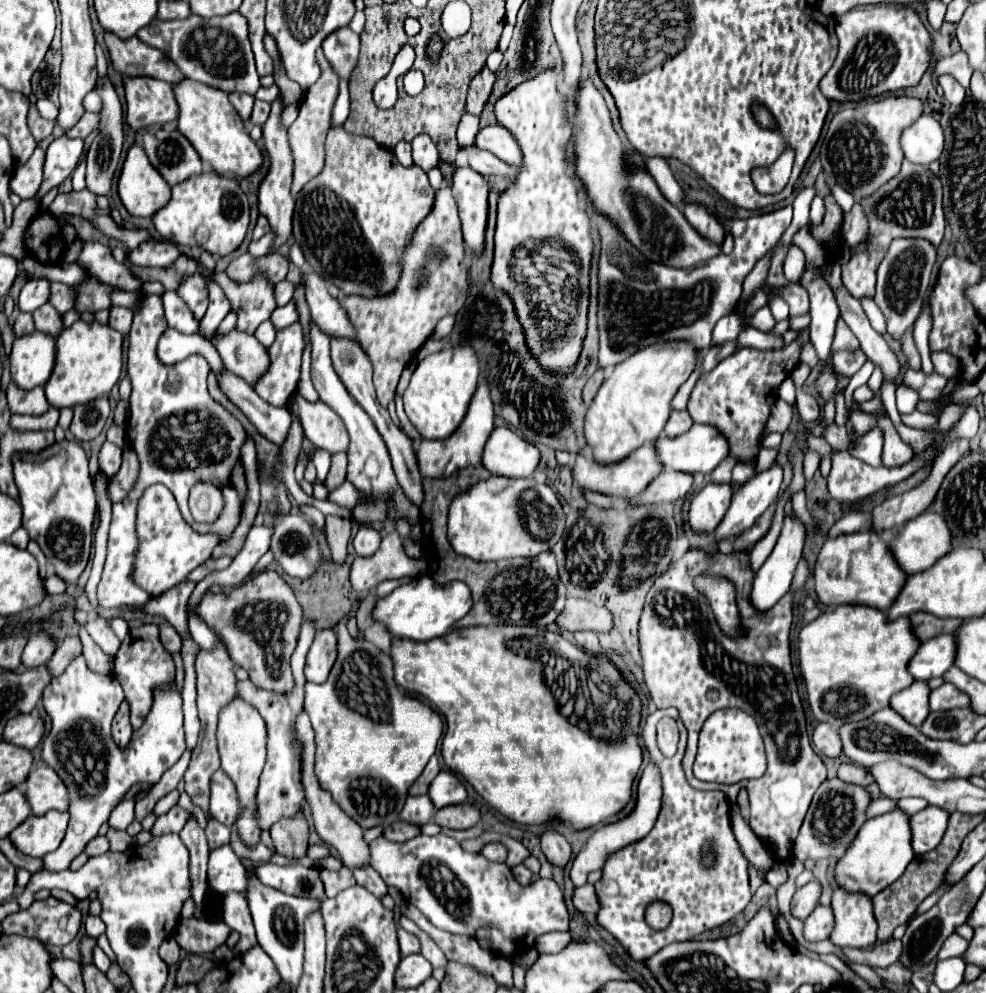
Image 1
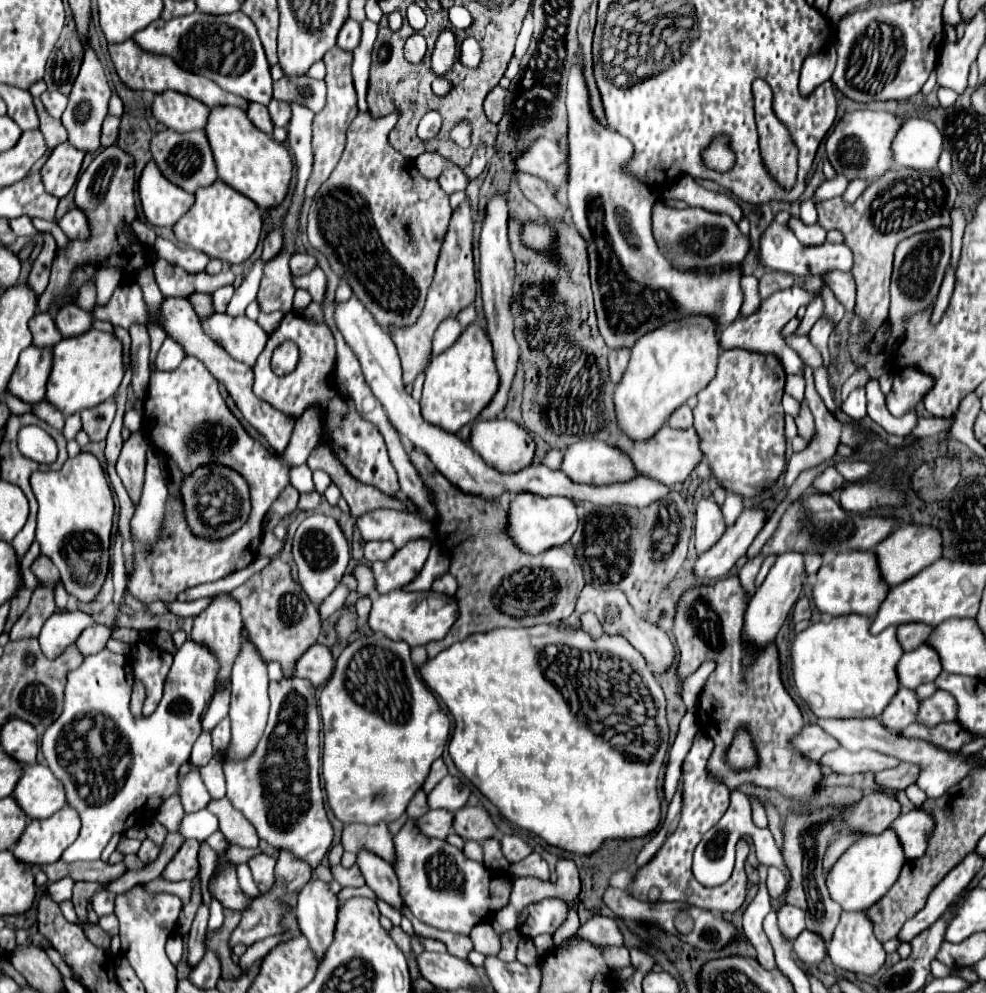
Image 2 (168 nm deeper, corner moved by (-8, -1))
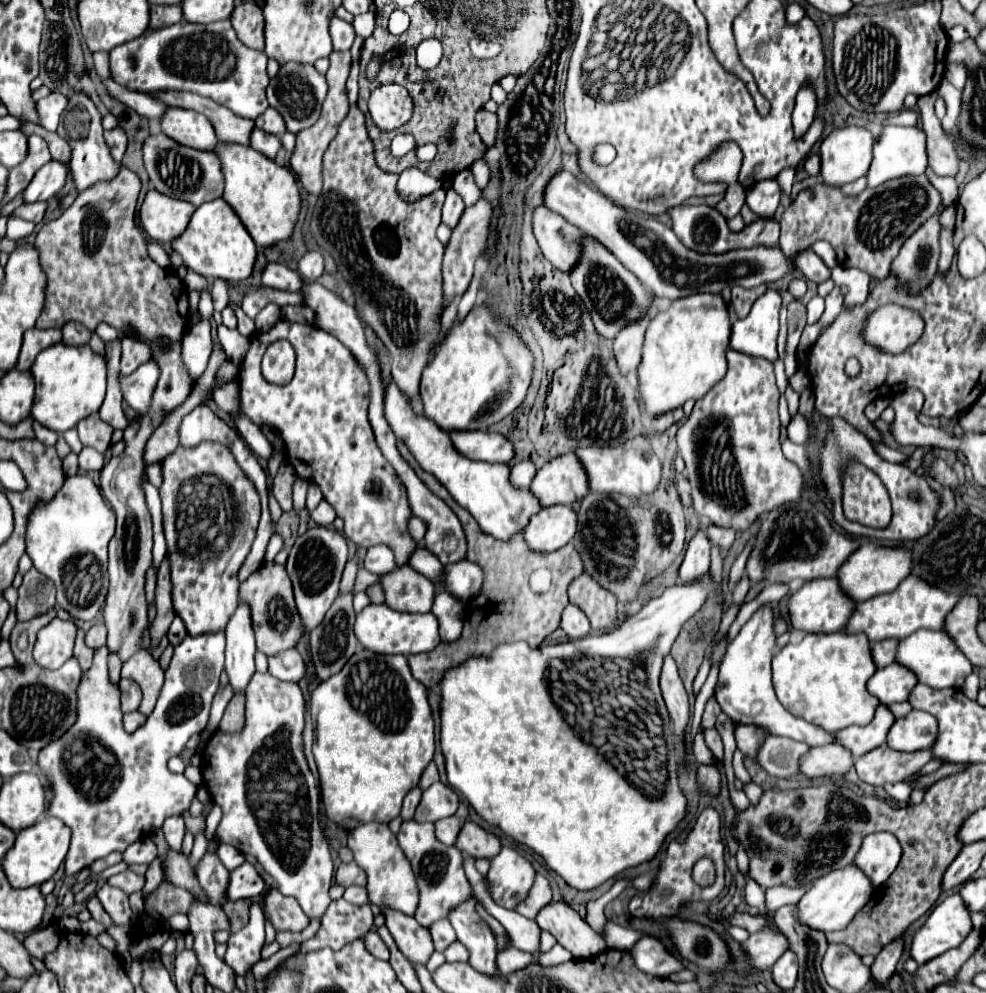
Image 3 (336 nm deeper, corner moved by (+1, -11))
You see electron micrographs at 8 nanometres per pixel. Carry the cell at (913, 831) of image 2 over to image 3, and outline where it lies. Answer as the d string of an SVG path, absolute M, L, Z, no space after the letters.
M880 831L864 839L862 849L854 859L854 865L860 867L866 875L870 875L872 883L880 887L898 867L900 859L902 859L900 841L892 833Z

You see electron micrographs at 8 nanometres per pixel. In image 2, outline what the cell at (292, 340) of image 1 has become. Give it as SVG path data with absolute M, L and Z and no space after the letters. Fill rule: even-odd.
M295 311L287 313L283 317L279 329L269 335L269 341L267 341L263 353L259 355L253 371L255 371L253 393L261 401L267 401L271 407L275 407L291 417L301 417L305 413L305 409L309 409L311 405L317 405L321 411L321 425L323 425L321 439L323 439L323 443L327 443L331 447L331 451L341 461L341 465L357 481L361 481L365 485L373 485L389 497L395 497L399 493L397 473L389 461L383 435L379 433L379 429L375 429L375 425L371 425L369 421L359 417L353 401L349 401L337 387L329 385L329 375L335 373L335 339L333 339L331 329L325 323L313 323ZM283 341L295 341L299 345L301 359L297 363L297 369L291 375L277 377L277 375L273 375L273 371L269 367L269 355Z

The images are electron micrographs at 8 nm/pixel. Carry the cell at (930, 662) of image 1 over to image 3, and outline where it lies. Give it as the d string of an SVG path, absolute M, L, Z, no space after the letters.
M892 663L872 675L872 679L868 681L868 691L874 693L882 703L890 705L896 701L906 701L916 685L918 677L912 671L908 671L900 663Z

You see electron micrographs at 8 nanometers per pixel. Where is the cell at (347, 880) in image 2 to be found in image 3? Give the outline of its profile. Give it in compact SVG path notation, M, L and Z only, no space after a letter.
M352 861L348 865L340 865L336 869L336 883L342 885L342 887L350 887L350 885L360 885L364 887L366 885L366 875L362 875L362 869Z

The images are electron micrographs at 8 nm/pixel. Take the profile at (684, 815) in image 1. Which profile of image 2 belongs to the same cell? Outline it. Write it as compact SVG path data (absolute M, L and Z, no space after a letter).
M697 733L699 737L695 737L693 747L689 751L689 755L685 757L683 763L683 813L681 813L681 821L677 825L677 829L667 837L667 841L663 843L663 847L657 851L657 855L637 871L635 881L631 885L631 895L647 901L647 893L649 889L657 887L661 891L661 899L663 901L683 901L695 907L703 907L709 911L719 911L719 913L733 913L737 911L743 901L745 901L745 893L747 893L747 875L745 875L745 859L749 853L749 845L745 839L741 839L737 843L737 861L735 861L735 869L731 879L725 885L719 887L703 887L699 881L695 881L693 873L691 873L691 857L693 851L697 847L697 843L701 841L703 833L707 833L713 825L717 825L717 821L725 815L727 807L729 807L729 795L731 791L727 789L727 785L723 785L723 781L719 781L717 777L713 777L707 771L707 761L713 753L713 741L711 737L707 737L705 733Z

